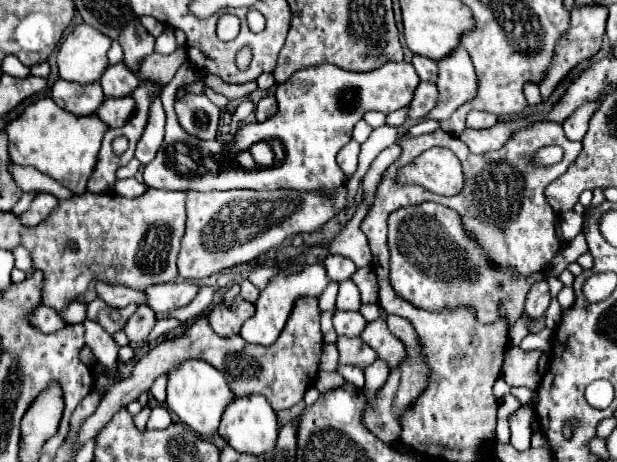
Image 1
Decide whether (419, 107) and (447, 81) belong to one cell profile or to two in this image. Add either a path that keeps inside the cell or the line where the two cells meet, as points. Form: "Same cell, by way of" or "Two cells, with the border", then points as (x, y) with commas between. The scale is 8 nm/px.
Two cells, with the border (425, 120), (426, 115), (430, 113), (432, 109), (434, 109), (437, 103), (436, 84)

